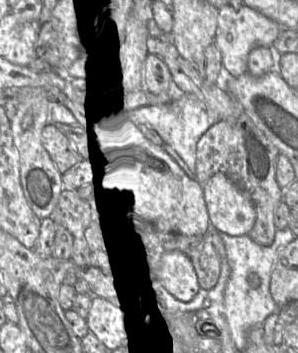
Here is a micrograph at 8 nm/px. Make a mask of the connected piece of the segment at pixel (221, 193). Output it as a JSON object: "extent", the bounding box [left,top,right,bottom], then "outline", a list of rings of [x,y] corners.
{"extent":[203,173,256,236],"outline":[[[215,173],[203,185],[209,222],[230,236],[248,235],[255,224],[256,210],[251,198],[223,173]]]}

